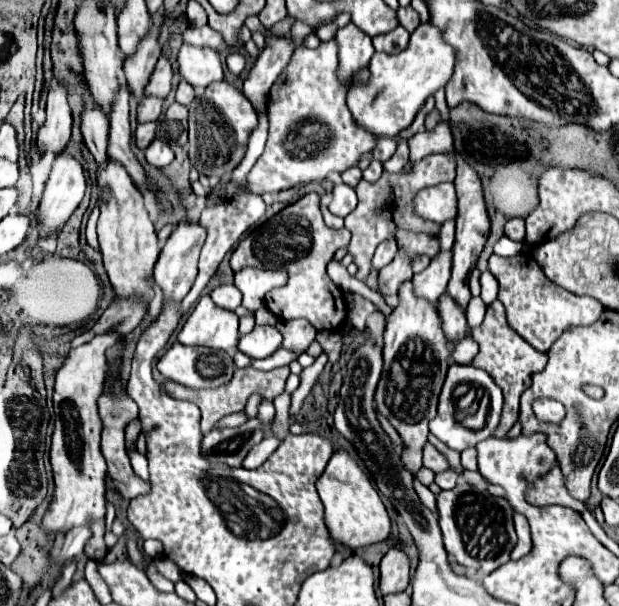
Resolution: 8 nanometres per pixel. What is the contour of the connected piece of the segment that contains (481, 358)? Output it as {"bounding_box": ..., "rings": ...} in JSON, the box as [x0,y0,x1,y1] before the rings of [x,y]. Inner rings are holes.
{"bounding_box":[470,299,546,437],"rings":[[[498,299],[492,305],[488,305],[484,321],[480,323],[480,327],[472,327],[470,335],[480,345],[480,353],[474,357],[472,365],[488,371],[490,377],[498,383],[498,387],[502,387],[502,393],[504,393],[504,411],[502,411],[500,425],[498,425],[498,429],[494,433],[494,437],[502,437],[512,429],[512,425],[518,419],[520,395],[530,387],[532,375],[546,367],[546,353],[540,353],[538,349],[534,349],[516,331],[512,331],[508,327],[506,311],[504,311],[504,307],[502,307],[502,303]]]}

